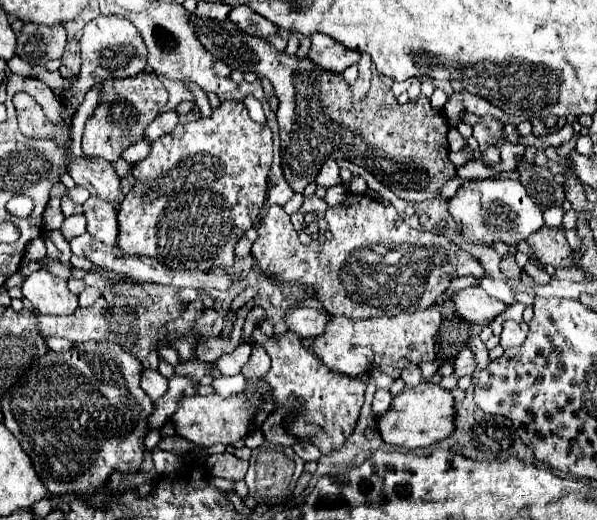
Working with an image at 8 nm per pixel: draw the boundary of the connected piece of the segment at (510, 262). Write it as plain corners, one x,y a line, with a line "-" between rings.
510,247
508,257
504,257
500,263
500,271
506,279
520,279
520,273
522,273
522,269
514,261
514,253
516,253
516,247

